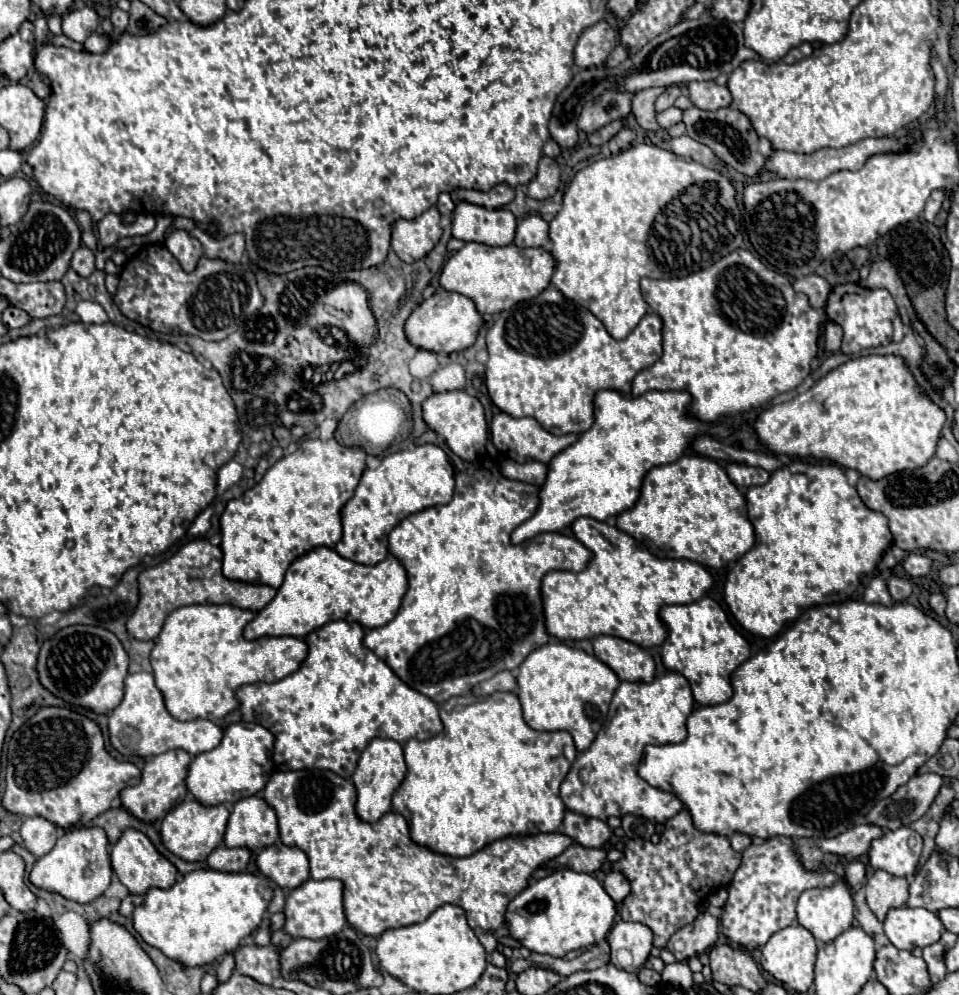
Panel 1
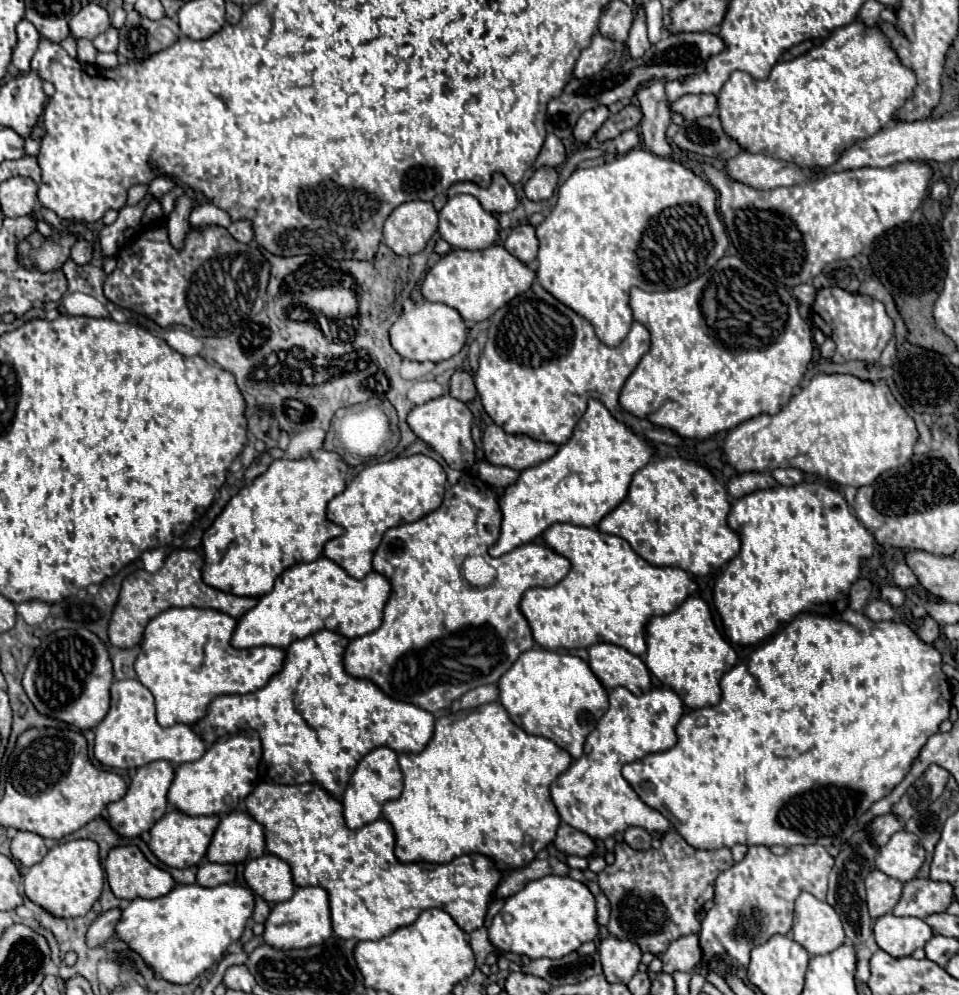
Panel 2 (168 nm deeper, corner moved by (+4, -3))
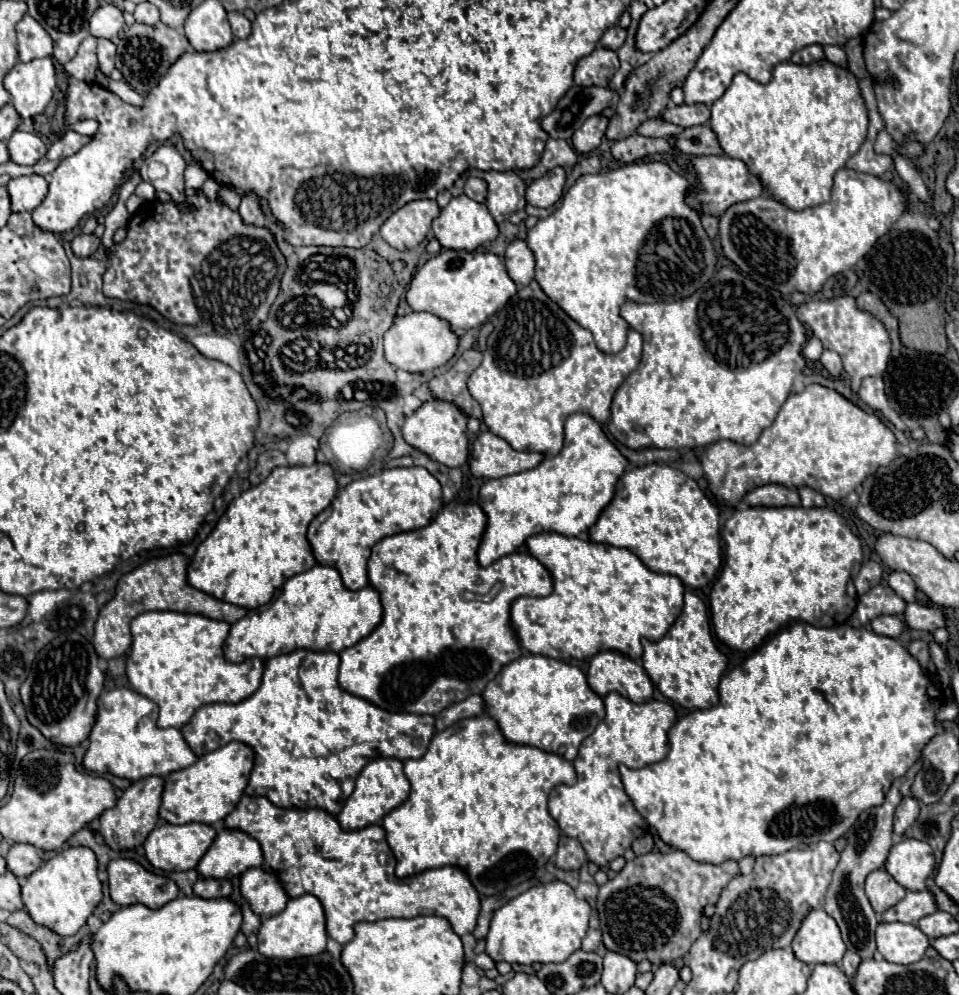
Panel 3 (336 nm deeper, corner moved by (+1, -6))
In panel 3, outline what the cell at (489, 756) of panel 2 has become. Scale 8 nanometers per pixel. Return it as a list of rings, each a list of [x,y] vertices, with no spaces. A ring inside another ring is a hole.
[[[488,714],[466,718],[448,730],[434,734],[428,752],[418,760],[406,760],[404,772],[410,782],[410,796],[404,804],[388,812],[382,820],[386,842],[396,858],[396,876],[406,878],[424,870],[456,866],[470,876],[480,896],[496,896],[534,876],[538,868],[556,852],[560,830],[548,814],[548,794],[558,784],[574,784],[574,766],[534,746],[510,744],[504,740],[498,724]]]

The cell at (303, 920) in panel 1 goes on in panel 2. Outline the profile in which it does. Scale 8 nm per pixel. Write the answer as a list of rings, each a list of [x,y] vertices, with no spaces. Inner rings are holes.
[[[297,887],[295,895],[289,901],[273,905],[267,921],[263,939],[267,945],[277,949],[303,949],[317,943],[323,943],[331,937],[331,909],[329,909],[329,893],[323,887]]]

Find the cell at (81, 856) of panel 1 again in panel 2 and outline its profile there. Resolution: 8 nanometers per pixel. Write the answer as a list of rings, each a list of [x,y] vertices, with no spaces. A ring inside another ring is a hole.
[[[73,839],[65,843],[57,843],[47,855],[23,877],[25,895],[45,907],[55,917],[79,917],[85,915],[93,903],[99,899],[103,889],[103,869],[99,861],[99,845],[91,839]]]

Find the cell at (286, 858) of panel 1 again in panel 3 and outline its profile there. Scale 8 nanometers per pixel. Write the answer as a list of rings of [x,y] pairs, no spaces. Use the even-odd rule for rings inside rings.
[[[250,868],[242,874],[240,894],[246,898],[252,912],[260,918],[278,914],[288,902],[288,896],[278,878],[262,868]]]

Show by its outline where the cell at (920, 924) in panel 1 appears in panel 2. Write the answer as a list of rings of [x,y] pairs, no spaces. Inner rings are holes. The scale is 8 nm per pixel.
[[[891,913],[875,921],[873,933],[877,945],[893,957],[907,957],[933,937],[933,929],[923,919],[897,917]]]

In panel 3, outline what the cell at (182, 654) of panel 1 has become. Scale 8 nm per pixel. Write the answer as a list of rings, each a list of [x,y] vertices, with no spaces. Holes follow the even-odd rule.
[[[144,612],[136,616],[130,624],[132,646],[126,660],[126,676],[132,684],[132,690],[150,698],[158,704],[160,728],[180,728],[192,714],[210,702],[242,702],[256,690],[256,682],[260,682],[260,670],[264,670],[264,662],[258,658],[244,660],[242,664],[230,664],[224,660],[222,646],[228,636],[230,626],[226,622],[216,622],[212,618],[204,618],[198,614],[180,614],[180,612]]]

